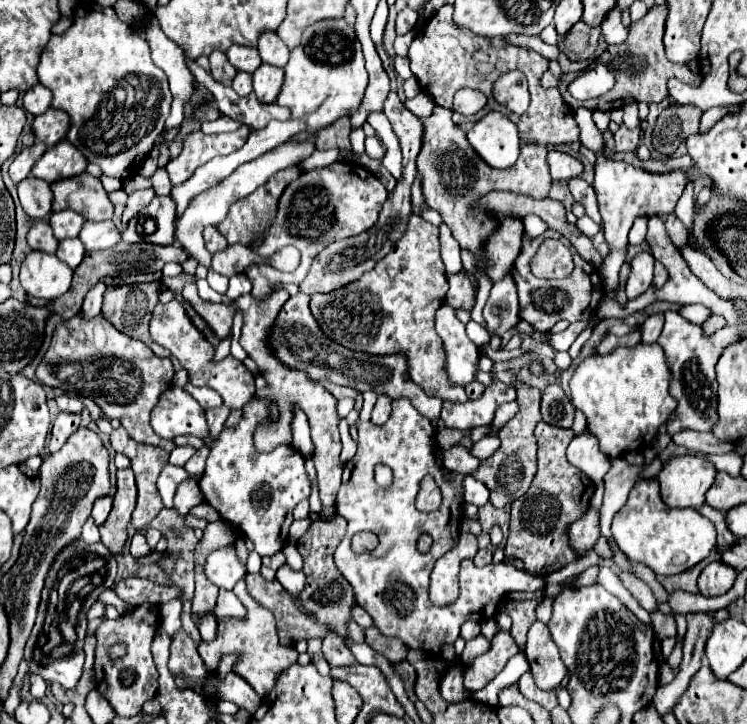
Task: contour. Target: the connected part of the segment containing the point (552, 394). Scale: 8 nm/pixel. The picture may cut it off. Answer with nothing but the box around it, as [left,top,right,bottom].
[541,385,573,427]

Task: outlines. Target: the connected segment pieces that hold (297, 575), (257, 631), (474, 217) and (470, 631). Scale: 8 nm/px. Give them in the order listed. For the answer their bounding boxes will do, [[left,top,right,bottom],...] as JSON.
[[277,563,305,595],[199,579,299,697],[417,105,551,275],[461,621,481,641]]

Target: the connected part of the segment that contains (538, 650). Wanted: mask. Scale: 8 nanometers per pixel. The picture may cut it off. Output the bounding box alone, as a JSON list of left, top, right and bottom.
[525,621,567,691]

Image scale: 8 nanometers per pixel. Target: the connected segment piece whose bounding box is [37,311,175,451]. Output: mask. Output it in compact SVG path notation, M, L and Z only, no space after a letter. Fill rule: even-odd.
M79 311L71 319L61 321L53 331L43 363L37 365L37 379L43 385L93 399L109 419L119 419L137 443L155 445L165 451L175 449L173 441L161 439L149 425L149 413L157 403L159 393L171 385L171 361L157 357L143 341L131 339L115 329L103 315L83 319L83 311Z

